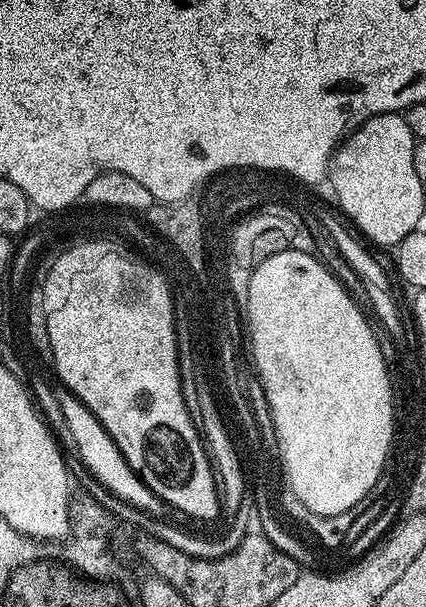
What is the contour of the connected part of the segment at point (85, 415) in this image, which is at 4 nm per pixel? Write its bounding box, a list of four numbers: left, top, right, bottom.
[55,386,161,513]

